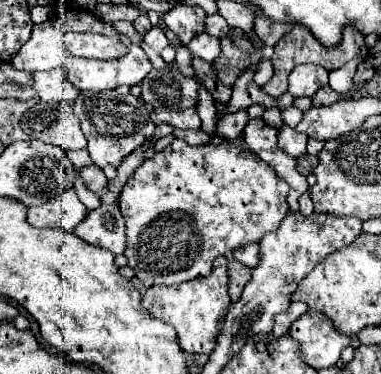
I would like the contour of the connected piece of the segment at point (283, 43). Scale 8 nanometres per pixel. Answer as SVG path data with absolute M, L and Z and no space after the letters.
M299 24L293 26L293 30L291 30L289 34L285 34L285 36L275 44L275 54L271 56L271 64L273 64L273 70L275 70L275 72L273 72L271 82L269 82L267 86L263 86L265 94L269 94L269 96L273 96L273 98L285 94L285 92L287 92L287 76L289 76L291 70L293 70L295 66L299 66L299 64L313 62L313 64L317 64L317 66L327 68L329 72L335 70L335 68L339 68L339 66L343 66L345 62L349 62L349 60L353 60L353 58L359 56L359 48L361 48L363 40L365 40L363 36L357 36L357 32L353 32L353 28L349 28L349 32L345 32L345 40L343 40L337 48L325 48L325 46L321 46L321 44L317 44L317 42L313 40L313 36L311 36L311 32L309 32L307 28L301 28Z

